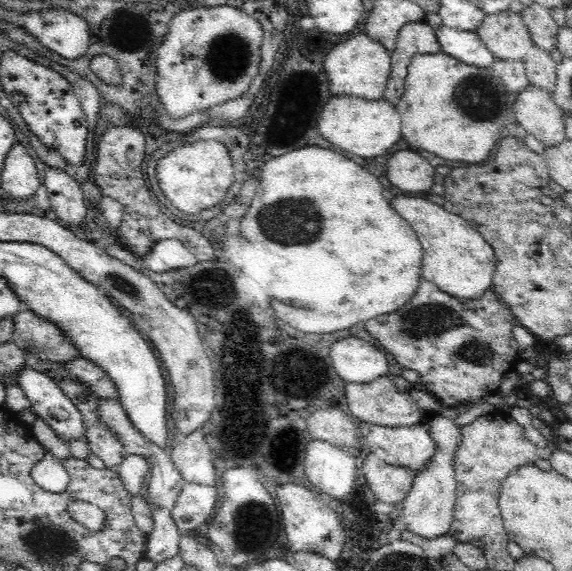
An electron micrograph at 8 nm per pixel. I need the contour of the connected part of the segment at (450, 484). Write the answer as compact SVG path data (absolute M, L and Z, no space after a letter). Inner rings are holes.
M436 414L424 421L430 437L436 443L436 450L430 460L418 470L410 492L400 503L402 517L406 521L407 530L419 534L426 540L436 538L448 532L453 520L457 486L455 479L454 455L462 442L461 427L448 417Z

